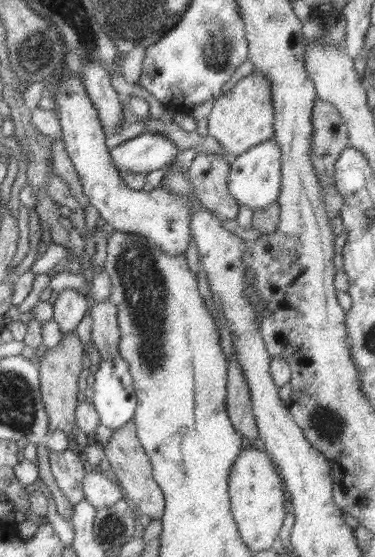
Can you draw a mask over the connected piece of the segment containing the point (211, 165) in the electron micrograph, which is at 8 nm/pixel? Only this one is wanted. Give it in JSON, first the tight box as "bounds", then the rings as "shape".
{"bounds":[188,153,238,219],"shape":[[[197,153],[188,171],[192,191],[200,203],[223,219],[236,219],[238,201],[228,188],[230,162],[214,153]]]}

